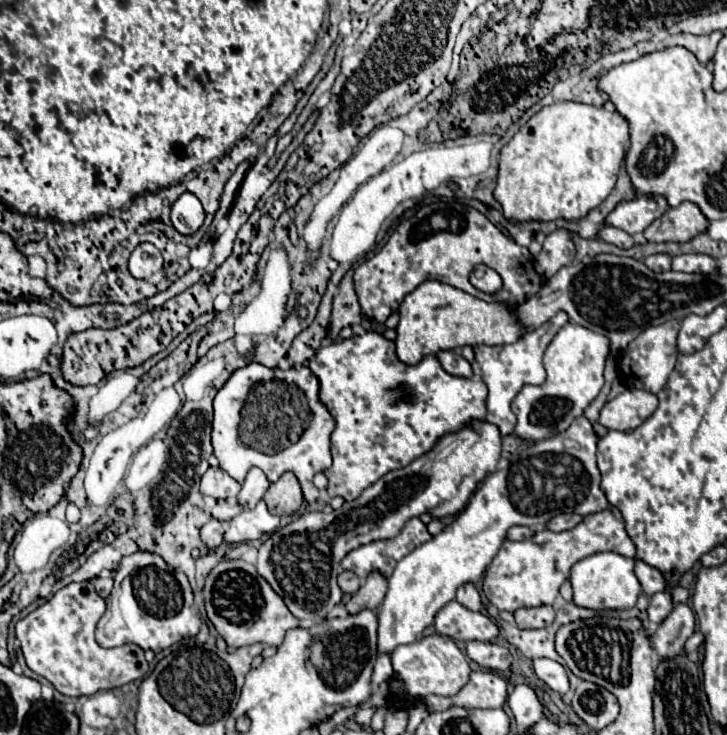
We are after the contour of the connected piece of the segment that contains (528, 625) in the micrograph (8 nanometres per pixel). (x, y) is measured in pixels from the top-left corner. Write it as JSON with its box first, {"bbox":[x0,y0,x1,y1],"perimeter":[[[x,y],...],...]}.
{"bbox":[514,605,554,629],"perimeter":[[[540,605],[540,607],[524,607],[514,611],[516,625],[520,629],[540,629],[554,621],[554,609],[552,605]]]}

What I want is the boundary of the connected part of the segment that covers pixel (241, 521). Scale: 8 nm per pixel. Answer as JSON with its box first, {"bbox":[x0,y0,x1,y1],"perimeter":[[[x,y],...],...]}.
{"bbox":[224,501,280,543],"perimeter":[[[260,501],[254,509],[242,511],[238,517],[234,517],[228,523],[224,541],[226,543],[242,543],[242,541],[254,541],[262,535],[270,535],[278,529],[280,519],[272,515],[264,501]]]}

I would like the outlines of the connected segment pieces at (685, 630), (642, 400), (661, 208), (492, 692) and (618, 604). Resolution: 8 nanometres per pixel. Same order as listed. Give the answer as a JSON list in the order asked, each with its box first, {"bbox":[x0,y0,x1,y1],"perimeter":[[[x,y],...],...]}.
[{"bbox":[654,603,694,659],"perimeter":[[[676,603],[670,615],[660,623],[654,645],[660,659],[672,659],[684,649],[686,639],[694,633],[694,613],[686,603]]]},{"bbox":[598,389,656,431],"perimeter":[[[626,389],[600,409],[598,423],[610,431],[630,431],[648,419],[654,413],[656,405],[656,395],[642,389]]]},{"bbox":[606,195,668,235],"perimeter":[[[638,195],[630,201],[620,201],[614,211],[606,217],[606,223],[626,231],[628,235],[644,231],[654,219],[658,219],[668,209],[664,197]]]},{"bbox":[450,671,506,709],"perimeter":[[[472,671],[468,685],[450,699],[450,705],[466,709],[480,707],[502,707],[506,701],[506,681],[492,671]]]},{"bbox":[570,553,640,609],"perimeter":[[[594,553],[578,561],[570,571],[570,583],[574,589],[574,603],[586,609],[630,609],[636,605],[640,595],[640,583],[634,575],[634,559],[618,553]]]}]

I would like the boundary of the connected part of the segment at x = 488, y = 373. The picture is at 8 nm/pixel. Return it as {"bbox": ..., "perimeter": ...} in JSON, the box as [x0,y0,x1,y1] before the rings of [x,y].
{"bbox":[472,313,568,435],"perimeter":[[[558,313],[556,317],[552,317],[550,321],[546,321],[544,325],[534,329],[532,333],[526,333],[522,339],[518,339],[512,345],[496,345],[496,347],[476,345],[474,347],[476,359],[472,363],[472,369],[474,369],[474,373],[482,375],[484,383],[488,387],[488,401],[486,401],[488,413],[486,413],[486,419],[490,423],[498,425],[502,435],[508,435],[508,433],[514,431],[516,417],[514,417],[514,413],[510,409],[510,403],[516,397],[516,393],[524,385],[542,385],[544,383],[546,371],[544,371],[544,365],[542,365],[542,353],[546,351],[548,343],[554,339],[558,329],[564,327],[566,323],[568,323],[568,315],[566,313]]]}

